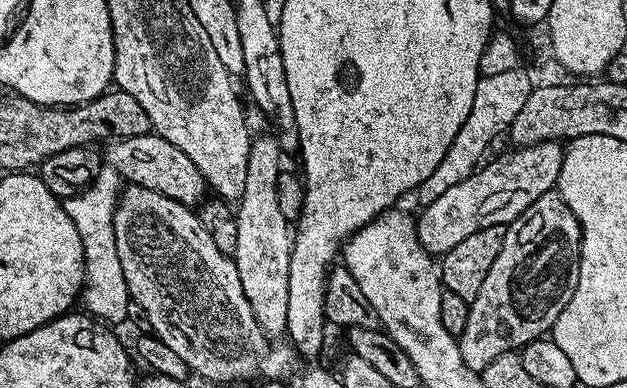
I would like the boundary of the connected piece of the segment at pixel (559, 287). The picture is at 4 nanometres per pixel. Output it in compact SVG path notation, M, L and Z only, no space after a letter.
M545 193L505 231L503 247L479 295L469 302L467 327L463 327L457 346L469 369L485 369L491 359L519 351L524 345L544 338L555 319L571 303L579 283L581 262L581 222L567 207L560 193Z

